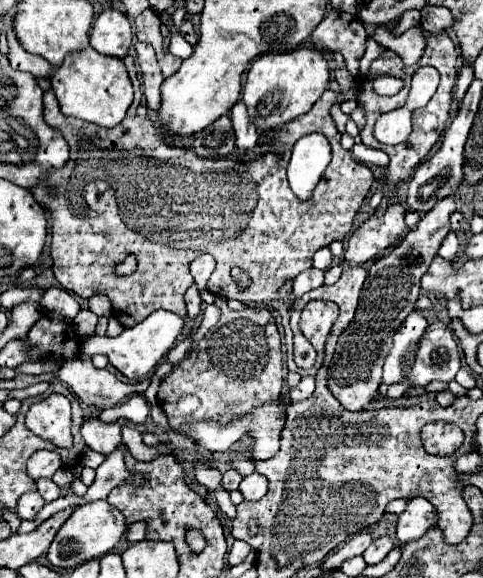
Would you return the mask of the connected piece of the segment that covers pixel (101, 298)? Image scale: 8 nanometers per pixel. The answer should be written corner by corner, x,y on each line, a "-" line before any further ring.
95,295
89,299
89,311
93,311
97,317
103,317
103,315
111,315
111,307
109,307
109,301
105,299
105,295

